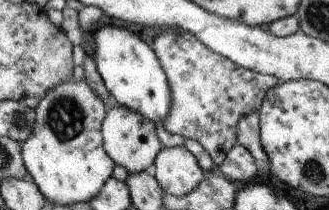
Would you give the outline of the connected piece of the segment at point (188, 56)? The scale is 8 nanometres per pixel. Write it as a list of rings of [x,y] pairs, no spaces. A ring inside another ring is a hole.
[[[180,27],[182,33],[169,30],[160,33],[153,43],[153,50],[161,59],[161,66],[168,76],[169,87],[172,89],[172,107],[169,109],[167,118],[163,119],[163,126],[170,133],[178,133],[185,138],[198,140],[204,149],[210,154],[213,163],[221,165],[228,157],[228,153],[239,143],[238,125],[243,116],[248,116],[261,109],[263,95],[278,83],[276,77],[252,71],[234,63],[230,58],[210,49],[198,39],[192,32],[186,32]]]

